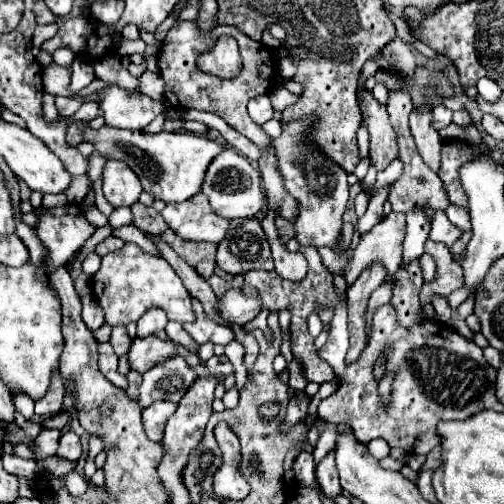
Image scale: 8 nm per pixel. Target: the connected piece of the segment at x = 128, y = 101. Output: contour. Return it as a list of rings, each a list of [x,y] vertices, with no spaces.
[[[109,86],[99,92],[103,108],[103,118],[107,126],[127,128],[127,130],[143,130],[155,116],[167,110],[163,100],[153,100],[139,92],[127,92],[119,86]]]

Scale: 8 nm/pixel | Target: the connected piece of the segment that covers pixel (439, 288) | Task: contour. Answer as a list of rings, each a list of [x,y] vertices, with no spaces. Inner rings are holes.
[[[427,240],[425,242],[425,252],[431,254],[437,262],[437,274],[433,278],[431,292],[439,294],[439,296],[449,296],[453,290],[463,286],[463,268],[459,262],[455,262],[451,258],[451,252],[447,246]]]

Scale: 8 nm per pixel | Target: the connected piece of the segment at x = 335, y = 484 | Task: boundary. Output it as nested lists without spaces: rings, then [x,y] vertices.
[[[333,452],[319,462],[317,480],[319,480],[321,490],[325,492],[325,496],[329,500],[333,500],[335,496],[341,494],[341,484],[339,484],[339,476],[337,476],[337,468],[335,468],[335,454]]]

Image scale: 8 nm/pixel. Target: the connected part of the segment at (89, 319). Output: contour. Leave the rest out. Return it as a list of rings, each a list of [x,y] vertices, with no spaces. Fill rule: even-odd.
[[[83,296],[83,322],[87,324],[87,328],[97,330],[101,328],[101,324],[105,324],[105,316],[103,310],[99,308],[99,302],[93,296]]]

